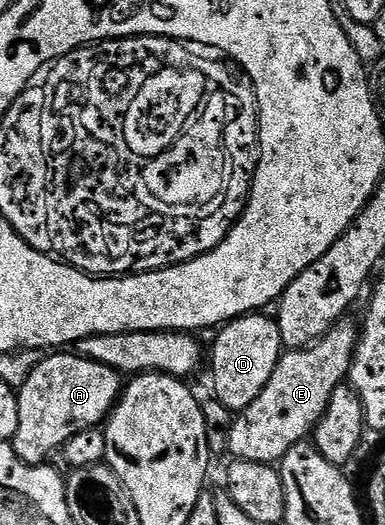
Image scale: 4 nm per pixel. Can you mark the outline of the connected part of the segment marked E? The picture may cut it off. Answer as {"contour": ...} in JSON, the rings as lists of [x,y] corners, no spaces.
{"contour":[[[348,320],[336,322],[329,333],[322,334],[302,350],[287,350],[279,358],[269,384],[249,404],[249,408],[234,415],[229,432],[227,454],[240,462],[278,463],[298,442],[314,431],[327,410],[329,400],[338,386],[348,381],[360,327]]]}

